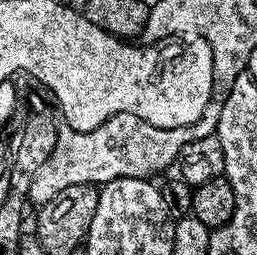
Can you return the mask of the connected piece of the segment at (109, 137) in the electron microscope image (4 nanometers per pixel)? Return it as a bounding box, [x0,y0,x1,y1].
[27,113,190,206]

